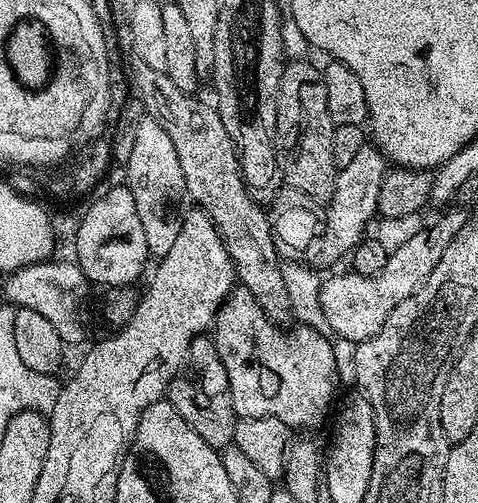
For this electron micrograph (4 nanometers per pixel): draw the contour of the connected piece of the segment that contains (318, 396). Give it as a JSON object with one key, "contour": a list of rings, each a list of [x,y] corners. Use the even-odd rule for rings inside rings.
{"contour":[[[237,284],[219,308],[211,337],[217,346],[223,368],[227,368],[231,404],[238,419],[275,416],[294,431],[309,432],[305,430],[313,430],[324,424],[329,405],[337,394],[337,354],[332,344],[309,326],[297,326],[286,334],[281,330],[284,329],[280,325],[266,318],[255,296],[251,296],[245,286]]]}

